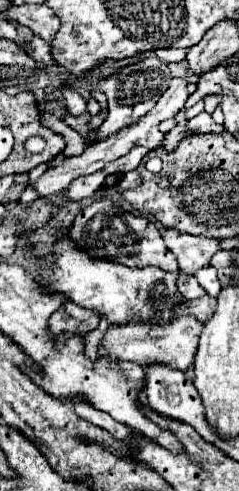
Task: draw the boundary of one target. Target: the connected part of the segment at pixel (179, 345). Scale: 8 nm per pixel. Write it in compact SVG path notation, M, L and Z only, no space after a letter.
M180 316L168 324L128 324L128 326L110 326L108 332L102 338L102 346L112 358L120 360L132 360L140 366L152 366L152 364L164 364L182 372L188 372L194 364L194 356L198 350L198 338L204 330L204 324L200 324L194 316Z

